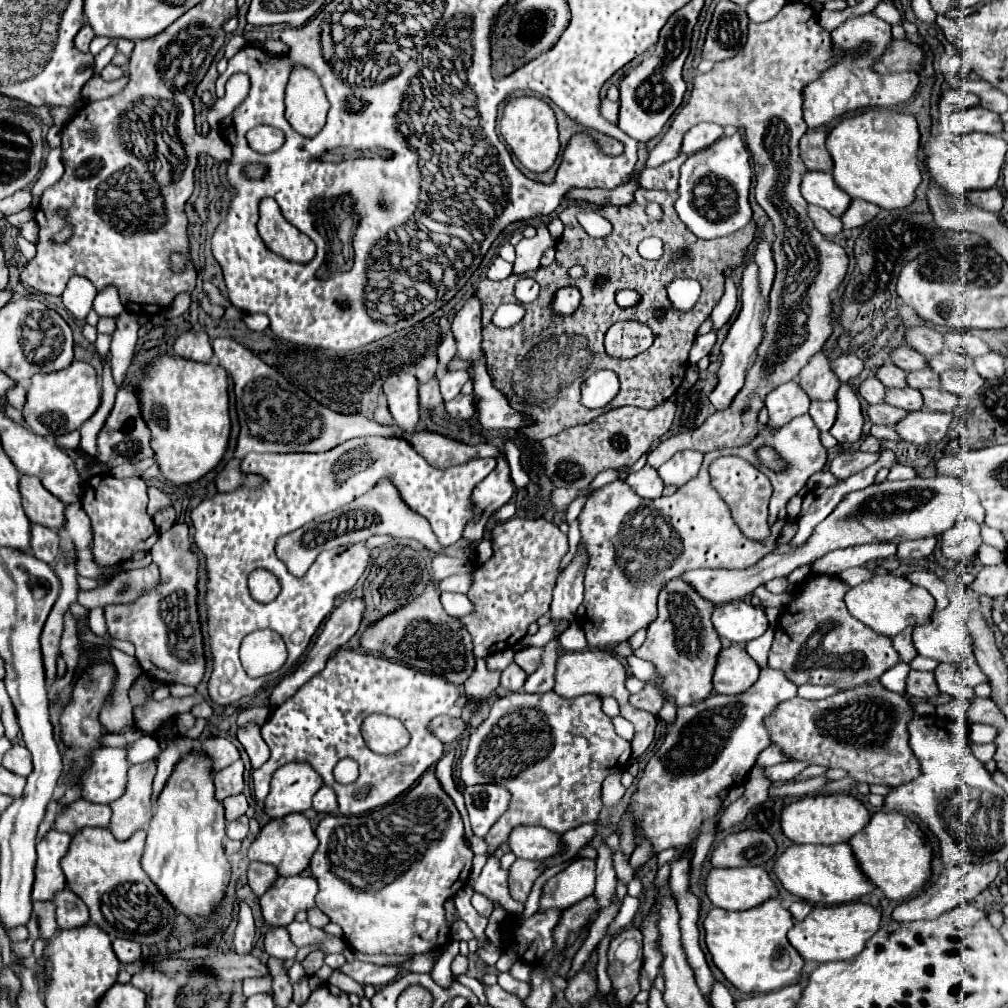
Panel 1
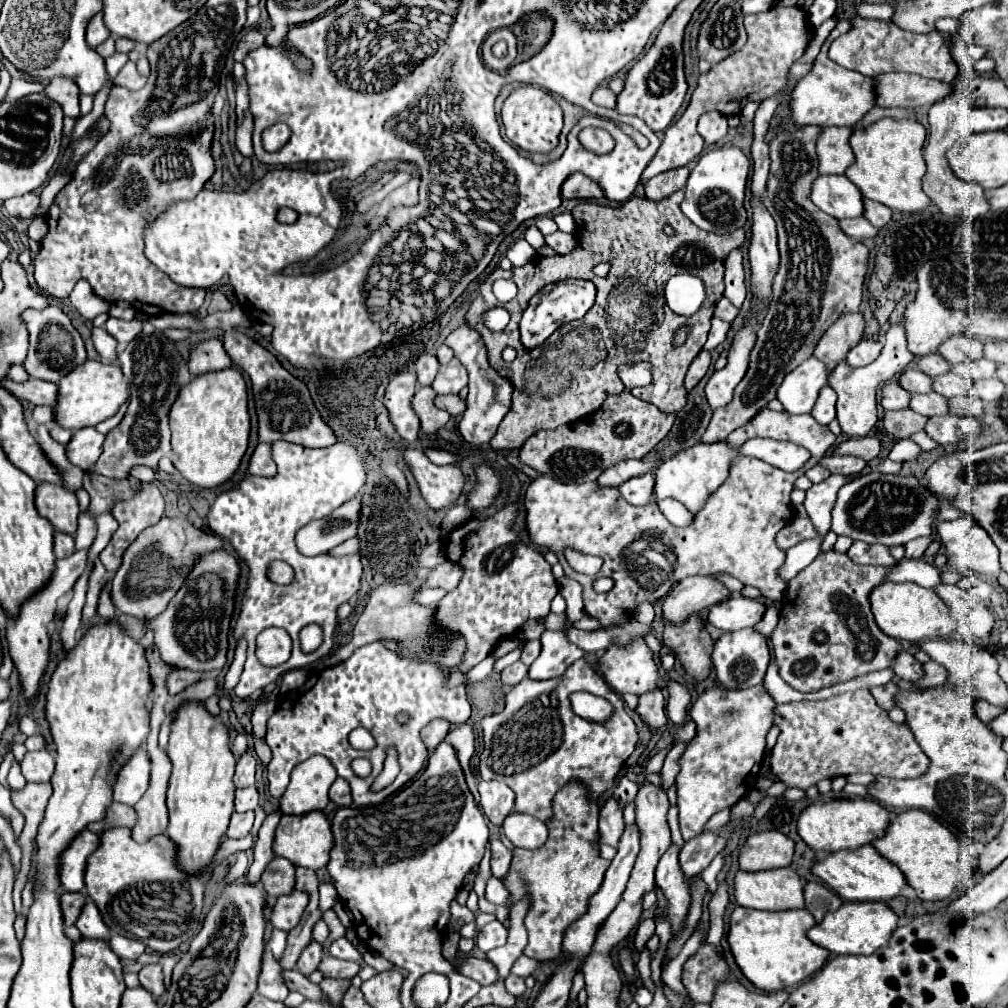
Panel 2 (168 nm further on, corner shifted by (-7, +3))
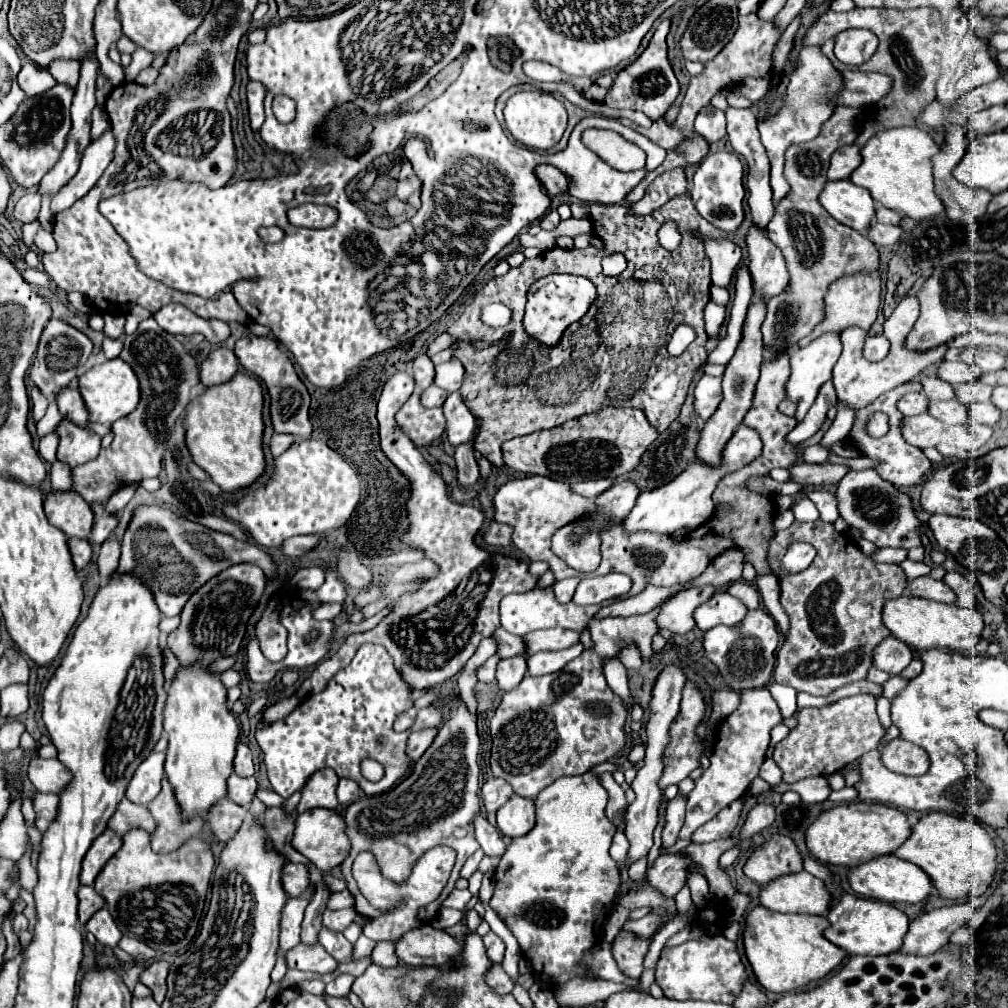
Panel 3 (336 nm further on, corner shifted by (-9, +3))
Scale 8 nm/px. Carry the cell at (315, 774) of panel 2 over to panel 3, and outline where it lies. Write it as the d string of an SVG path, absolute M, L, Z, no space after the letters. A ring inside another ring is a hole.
M331 769L315 771L311 779L303 785L301 789L301 801L297 805L297 813L315 809L315 807L325 807L325 809L335 809L337 807L337 773Z

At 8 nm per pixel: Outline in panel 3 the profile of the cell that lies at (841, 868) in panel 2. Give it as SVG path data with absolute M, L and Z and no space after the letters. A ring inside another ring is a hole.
M879 855L875 859L869 859L867 863L859 863L849 869L847 877L849 877L851 889L857 895L885 901L885 903L919 903L933 893L933 885L929 877L917 865L903 861L895 855Z

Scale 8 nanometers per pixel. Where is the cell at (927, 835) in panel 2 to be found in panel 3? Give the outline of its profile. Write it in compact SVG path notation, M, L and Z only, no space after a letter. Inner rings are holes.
M937 811L921 817L913 825L911 837L895 849L895 855L923 869L929 875L939 897L957 901L963 897L979 897L989 889L995 875L997 847L989 831L977 821L957 819Z

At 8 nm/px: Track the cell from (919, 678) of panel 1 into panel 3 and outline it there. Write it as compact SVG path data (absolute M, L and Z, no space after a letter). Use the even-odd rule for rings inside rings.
M887 637L873 651L873 667L891 675L899 675L911 663L911 659L911 649L895 637Z

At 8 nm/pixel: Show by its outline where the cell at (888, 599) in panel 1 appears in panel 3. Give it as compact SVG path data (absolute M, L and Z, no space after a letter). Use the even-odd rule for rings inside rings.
M915 595L889 599L883 607L883 623L887 625L891 635L919 651L933 647L949 651L973 651L983 631L983 615L977 609L963 609L957 605L937 603L929 599L915 599Z

